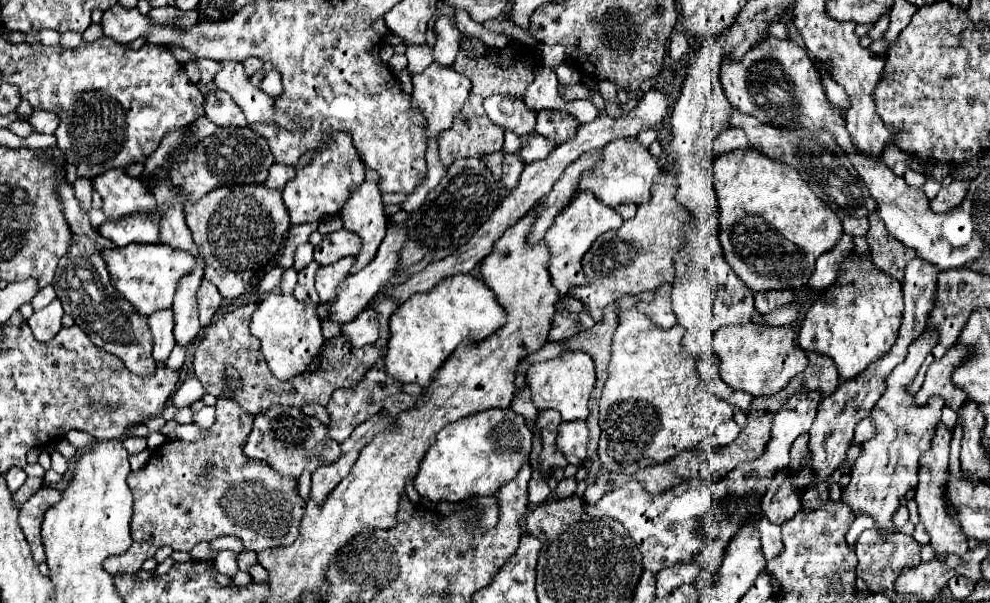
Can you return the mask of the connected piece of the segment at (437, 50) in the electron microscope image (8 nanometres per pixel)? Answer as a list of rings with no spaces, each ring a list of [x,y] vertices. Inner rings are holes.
[[[447,11],[447,15],[437,19],[435,31],[439,37],[433,47],[433,59],[443,67],[451,67],[459,51],[459,29],[453,27],[453,11]]]

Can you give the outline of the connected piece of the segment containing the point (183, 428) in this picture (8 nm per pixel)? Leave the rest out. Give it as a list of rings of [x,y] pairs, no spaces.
[[[195,424],[179,425],[174,432],[167,436],[168,441],[195,441],[201,437],[201,429]]]

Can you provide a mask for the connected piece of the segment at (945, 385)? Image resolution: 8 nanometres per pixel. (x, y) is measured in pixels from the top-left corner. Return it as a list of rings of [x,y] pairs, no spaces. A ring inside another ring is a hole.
[[[957,343],[947,351],[947,355],[943,355],[943,359],[939,359],[939,363],[931,363],[923,387],[915,395],[917,403],[923,405],[931,395],[941,395],[951,409],[959,409],[967,401],[967,393],[951,383],[951,371],[955,371],[963,359],[967,359],[967,347],[959,347]]]

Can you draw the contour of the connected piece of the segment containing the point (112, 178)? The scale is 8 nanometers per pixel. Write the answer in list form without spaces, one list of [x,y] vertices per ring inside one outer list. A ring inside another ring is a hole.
[[[117,169],[95,177],[93,189],[99,191],[103,199],[103,213],[107,219],[123,219],[129,213],[135,215],[137,211],[153,211],[157,207],[153,193],[143,189],[139,179]]]

